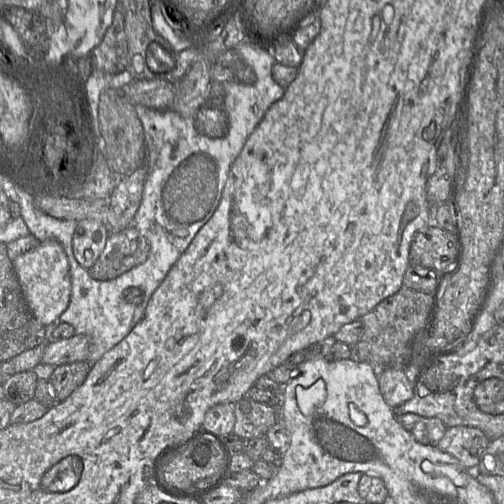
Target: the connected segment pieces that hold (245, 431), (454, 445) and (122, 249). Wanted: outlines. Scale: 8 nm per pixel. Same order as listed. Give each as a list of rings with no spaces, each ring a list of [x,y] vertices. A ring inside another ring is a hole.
[[[245,396],[234,403],[235,424],[233,434],[244,440],[266,435],[278,421],[276,410]]]
[[[455,426],[447,428],[436,447],[460,461],[466,468],[476,467],[490,443],[483,431],[475,427]]]
[[[133,226],[110,233],[95,264],[88,270],[97,281],[113,280],[143,264],[149,256],[150,244]]]

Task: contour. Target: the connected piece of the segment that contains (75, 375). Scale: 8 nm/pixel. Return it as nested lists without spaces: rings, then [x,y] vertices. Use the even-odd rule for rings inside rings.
[[[77,361],[55,367],[49,379],[50,387],[59,402],[67,399],[88,376],[91,364],[87,361]]]

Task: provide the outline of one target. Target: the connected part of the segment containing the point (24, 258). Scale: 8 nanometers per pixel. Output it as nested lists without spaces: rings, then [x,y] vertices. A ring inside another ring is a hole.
[[[56,240],[40,242],[37,247],[19,255],[13,261],[13,267],[32,314],[46,327],[55,325],[71,297],[69,263],[61,244]]]

